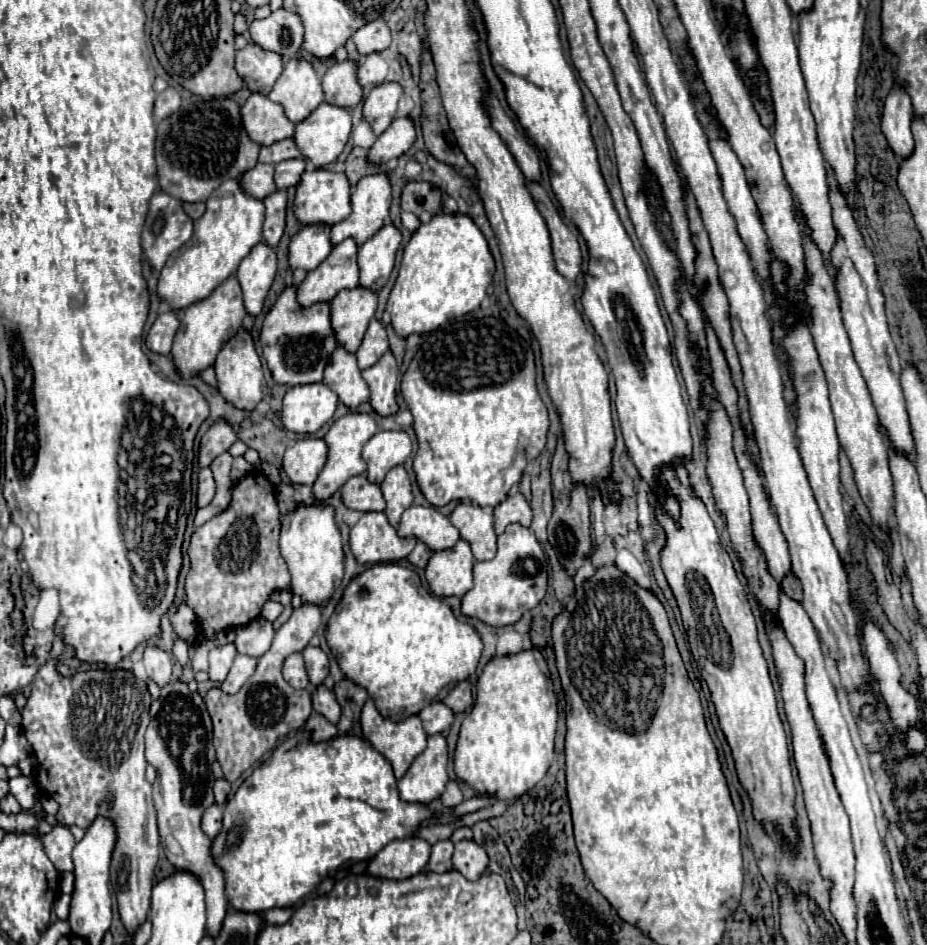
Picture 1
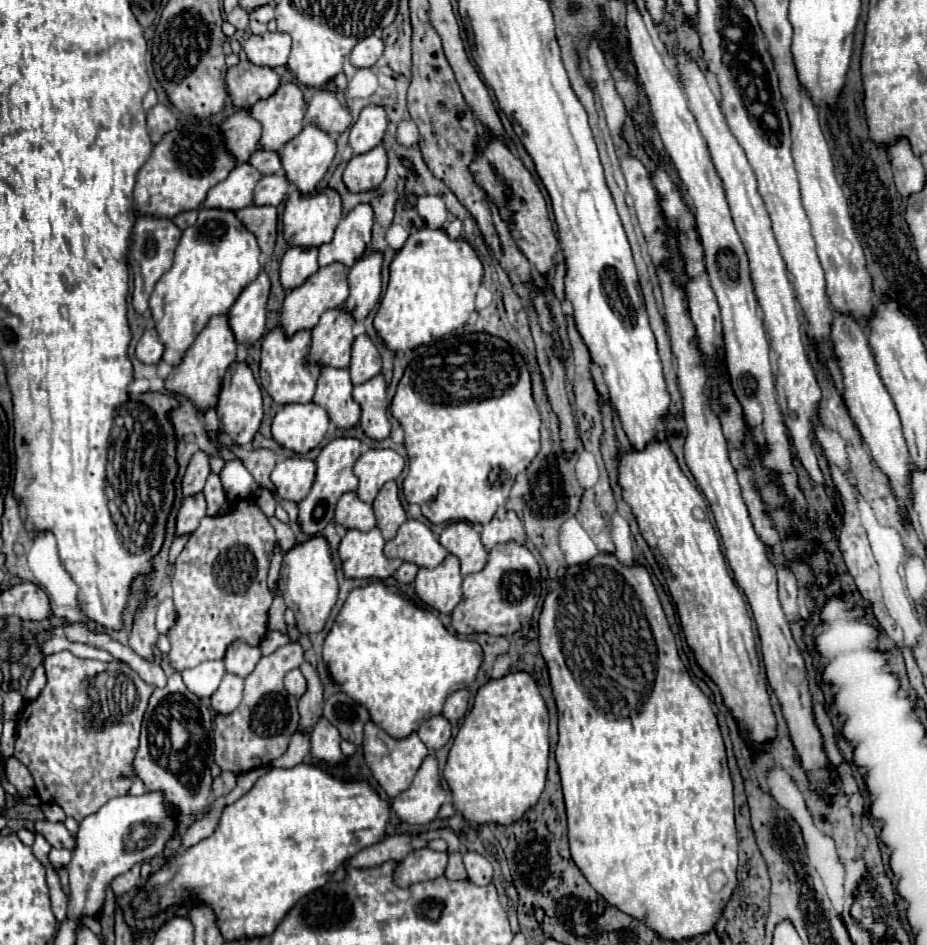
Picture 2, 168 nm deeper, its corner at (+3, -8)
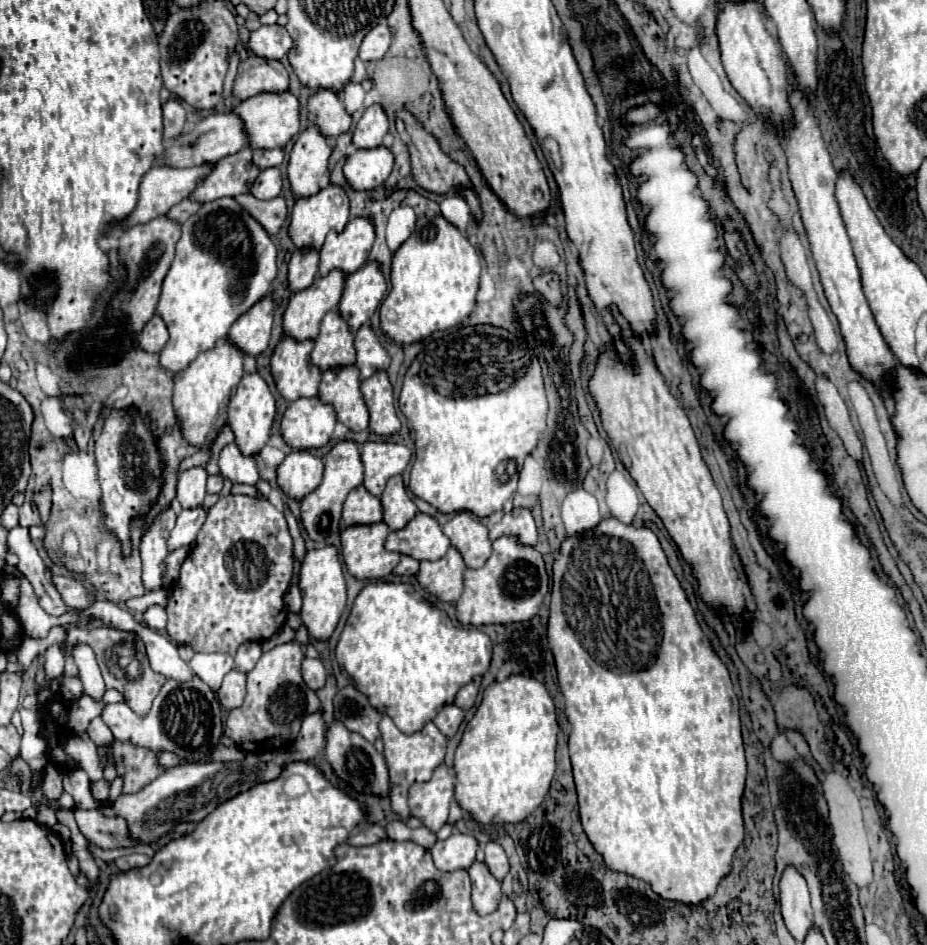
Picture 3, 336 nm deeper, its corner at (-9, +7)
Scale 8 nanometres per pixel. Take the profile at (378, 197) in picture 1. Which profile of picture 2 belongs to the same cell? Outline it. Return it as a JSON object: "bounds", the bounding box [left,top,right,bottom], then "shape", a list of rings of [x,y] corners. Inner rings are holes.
{"bounds":[319,205,373,267],"shape":[[[357,205],[341,219],[335,237],[319,247],[319,265],[343,263],[345,267],[353,267],[353,263],[367,253],[371,243],[371,225],[373,209],[369,205]]]}

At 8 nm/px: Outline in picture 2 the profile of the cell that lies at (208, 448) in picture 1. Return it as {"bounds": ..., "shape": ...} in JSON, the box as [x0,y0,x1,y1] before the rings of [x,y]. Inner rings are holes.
{"bounds":[181,451,209,497],"shape":[[[199,451],[193,455],[193,459],[189,461],[187,471],[183,475],[183,481],[181,481],[183,497],[201,493],[207,477],[209,477],[209,457],[203,451]]]}

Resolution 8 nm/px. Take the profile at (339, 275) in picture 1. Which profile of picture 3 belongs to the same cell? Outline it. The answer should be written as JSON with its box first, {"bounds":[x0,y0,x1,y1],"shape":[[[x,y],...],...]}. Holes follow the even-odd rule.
{"bounds":[283,270,345,340],"shape":[[[331,270],[327,276],[317,274],[313,284],[295,292],[283,314],[283,330],[295,340],[317,338],[321,318],[337,308],[345,290],[345,272]]]}

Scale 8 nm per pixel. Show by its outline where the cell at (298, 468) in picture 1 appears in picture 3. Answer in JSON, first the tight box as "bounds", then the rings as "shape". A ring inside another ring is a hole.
{"bounds":[277,450,323,498],"shape":[[[295,450],[277,466],[277,484],[291,498],[303,498],[321,484],[323,460],[307,450]]]}

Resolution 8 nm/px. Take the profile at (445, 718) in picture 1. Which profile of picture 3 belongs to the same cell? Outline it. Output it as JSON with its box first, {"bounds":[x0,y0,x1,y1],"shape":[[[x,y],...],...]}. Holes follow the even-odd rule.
{"bounds":[433,704,463,738],"shape":[[[449,704],[449,706],[441,708],[441,712],[439,712],[439,714],[435,716],[435,720],[433,720],[433,724],[435,724],[447,738],[451,738],[451,736],[457,734],[461,722],[463,722],[463,710],[457,708],[455,704]]]}

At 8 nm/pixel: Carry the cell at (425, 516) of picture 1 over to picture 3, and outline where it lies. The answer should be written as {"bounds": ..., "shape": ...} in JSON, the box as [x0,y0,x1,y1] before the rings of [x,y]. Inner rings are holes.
{"bounds":[385,512,451,560],"shape":[[[417,512],[415,518],[401,530],[389,532],[385,548],[401,552],[417,560],[439,560],[449,550],[451,542],[443,534],[439,522],[429,514]]]}

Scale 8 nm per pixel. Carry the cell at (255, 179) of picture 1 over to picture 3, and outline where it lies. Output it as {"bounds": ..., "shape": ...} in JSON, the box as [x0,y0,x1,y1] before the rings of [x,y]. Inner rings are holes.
{"bounds":[189,148,261,202],"shape":[[[243,148],[233,156],[221,158],[213,172],[197,186],[197,192],[189,196],[191,200],[213,202],[223,196],[239,196],[251,192],[261,168],[253,164],[251,148]]]}

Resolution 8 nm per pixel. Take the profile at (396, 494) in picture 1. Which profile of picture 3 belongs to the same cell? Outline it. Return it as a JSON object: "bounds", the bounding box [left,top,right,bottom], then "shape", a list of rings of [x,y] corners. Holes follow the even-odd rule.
{"bounds":[381,474,417,530],"shape":[[[399,474],[387,482],[387,488],[381,496],[381,504],[383,504],[383,520],[389,526],[389,530],[401,530],[417,514],[417,506],[407,496],[403,478]]]}

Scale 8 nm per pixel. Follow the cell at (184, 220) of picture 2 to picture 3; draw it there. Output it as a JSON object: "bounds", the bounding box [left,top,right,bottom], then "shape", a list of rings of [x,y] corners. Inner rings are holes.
{"bounds":[167,198,201,222],"shape":[[[185,198],[185,200],[181,200],[181,204],[173,206],[173,208],[167,212],[167,216],[173,216],[173,220],[185,222],[185,220],[187,220],[189,216],[193,216],[193,212],[197,212],[199,208],[201,208],[199,202],[191,200],[191,198]]]}

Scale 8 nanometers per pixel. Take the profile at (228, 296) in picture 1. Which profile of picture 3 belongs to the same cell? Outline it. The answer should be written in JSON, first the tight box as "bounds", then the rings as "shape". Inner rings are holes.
{"bounds":[173,336,243,444],"shape":[[[225,336],[207,352],[201,352],[183,372],[175,374],[173,406],[181,416],[181,430],[191,444],[213,444],[217,430],[225,424],[229,400],[243,376],[243,352]]]}

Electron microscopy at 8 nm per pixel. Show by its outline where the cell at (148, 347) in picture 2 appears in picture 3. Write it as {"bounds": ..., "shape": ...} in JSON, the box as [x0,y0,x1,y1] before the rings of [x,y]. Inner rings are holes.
{"bounds":[139,314,169,352],"shape":[[[155,314],[153,320],[149,320],[149,324],[145,324],[145,328],[139,334],[139,348],[143,348],[145,352],[161,352],[167,340],[169,340],[167,326],[163,318]]]}

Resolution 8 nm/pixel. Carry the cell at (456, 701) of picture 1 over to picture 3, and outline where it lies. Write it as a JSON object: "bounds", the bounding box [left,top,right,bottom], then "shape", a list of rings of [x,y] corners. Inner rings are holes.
{"bounds":[455,678,481,710],"shape":[[[475,678],[475,680],[471,680],[469,684],[465,684],[459,692],[457,692],[457,698],[455,698],[455,706],[459,706],[461,710],[469,710],[473,704],[475,704],[475,700],[477,700],[477,694],[479,694],[479,686],[481,686],[481,680],[479,678]]]}

